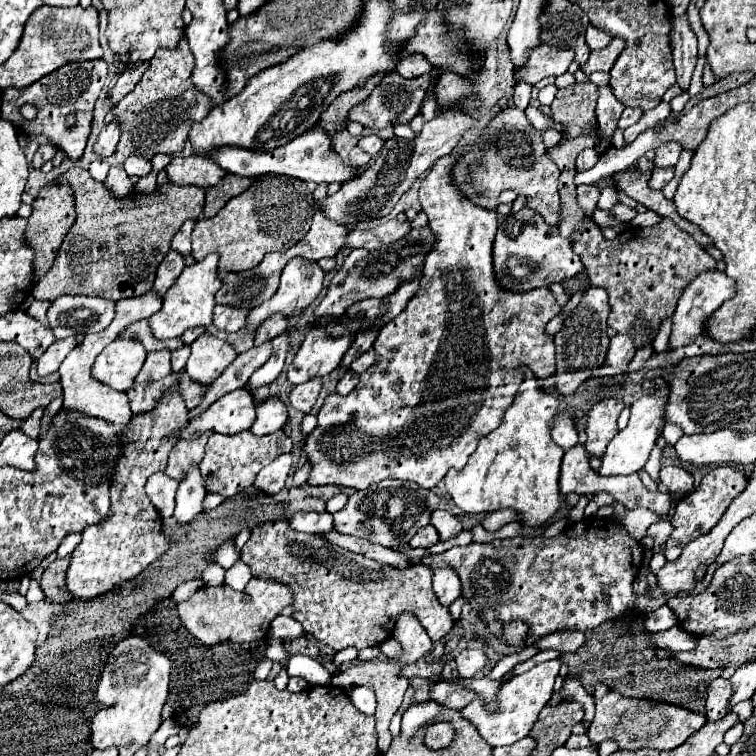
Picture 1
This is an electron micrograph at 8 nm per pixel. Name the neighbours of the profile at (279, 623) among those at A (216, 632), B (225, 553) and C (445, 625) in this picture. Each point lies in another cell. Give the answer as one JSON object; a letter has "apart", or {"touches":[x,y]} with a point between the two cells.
{"A":{"touches":[269,624]},"B":"apart","C":{"touches":[300,624]}}

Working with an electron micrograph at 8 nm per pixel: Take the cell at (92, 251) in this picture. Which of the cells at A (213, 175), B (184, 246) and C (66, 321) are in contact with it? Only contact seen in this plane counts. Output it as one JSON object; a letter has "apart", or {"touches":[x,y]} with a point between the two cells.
{"A":{"touches":[186,185]},"B":{"touches":[178,230]},"C":{"touches":[85,295]}}

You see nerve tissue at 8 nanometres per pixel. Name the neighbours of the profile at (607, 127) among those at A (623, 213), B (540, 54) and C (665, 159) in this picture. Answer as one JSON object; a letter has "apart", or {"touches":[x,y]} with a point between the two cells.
{"A":"apart","B":"apart","C":"apart"}

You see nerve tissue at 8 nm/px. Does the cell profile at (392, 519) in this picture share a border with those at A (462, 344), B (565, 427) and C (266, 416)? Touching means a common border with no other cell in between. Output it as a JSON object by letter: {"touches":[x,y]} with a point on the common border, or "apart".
{"A":{"touches":[396,478]},"B":"apart","C":"apart"}

